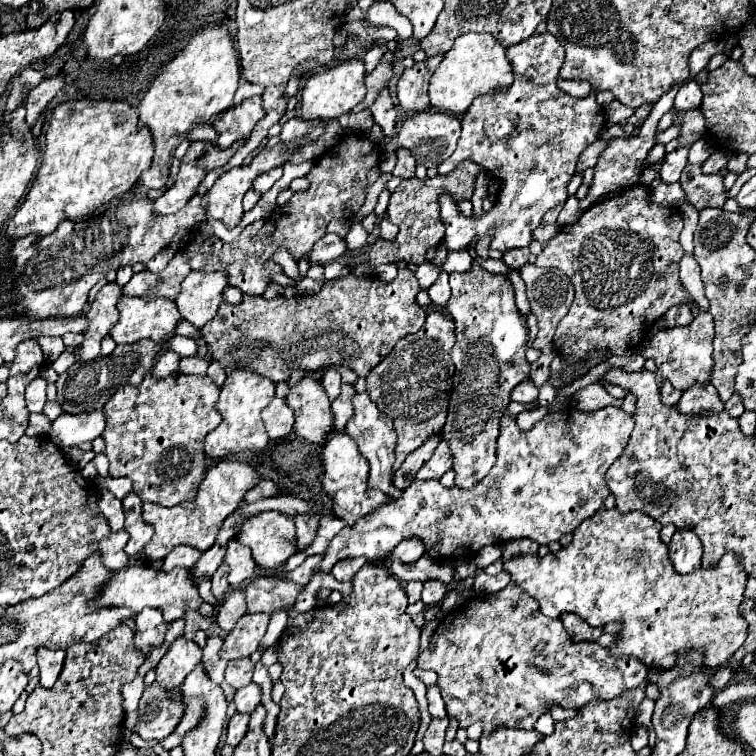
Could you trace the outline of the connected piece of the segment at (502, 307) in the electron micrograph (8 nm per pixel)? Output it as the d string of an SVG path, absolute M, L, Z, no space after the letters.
M477 262L469 272L453 272L451 274L451 298L447 302L447 312L455 320L455 334L457 342L451 350L451 358L455 364L455 378L453 378L453 396L449 404L447 422L443 426L441 438L449 442L453 454L453 470L457 474L455 484L459 488L469 488L477 484L493 466L495 462L495 440L499 436L499 418L503 416L507 404L511 402L511 390L529 378L531 364L525 358L525 342L529 338L525 316L519 312L515 304L515 292L507 276L491 274L483 270Z

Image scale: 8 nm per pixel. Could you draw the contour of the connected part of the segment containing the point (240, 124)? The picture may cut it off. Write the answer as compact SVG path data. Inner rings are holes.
M261 96L243 100L215 124L215 130L219 130L219 134L221 134L217 140L217 146L221 150L233 146L241 138L251 136L253 126L265 118L265 110L263 110L261 102L263 102Z

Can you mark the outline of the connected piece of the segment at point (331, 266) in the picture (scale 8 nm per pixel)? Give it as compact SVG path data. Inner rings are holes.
M337 261L328 263L325 266L324 276L327 280L332 280L335 278L342 278L350 273L348 266L343 265Z

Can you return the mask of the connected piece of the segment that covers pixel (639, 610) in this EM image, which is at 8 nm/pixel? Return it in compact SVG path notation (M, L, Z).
M611 508L611 510L597 510L591 518L587 518L575 532L573 532L573 542L567 546L567 548L561 548L559 552L549 552L545 558L539 558L539 556L531 556L531 554L525 554L523 558L517 558L517 560L509 560L505 562L505 570L511 574L511 580L521 586L531 598L535 598L539 602L539 608L545 616L549 618L559 618L561 614L565 612L575 612L577 616L581 616L587 624L591 626L605 626L609 622L621 622L621 632L617 634L617 642L613 642L609 646L609 654L613 654L615 658L637 658L639 662L643 662L645 666L655 666L657 670L665 670L669 666L675 664L677 660L677 654L685 648L703 648L705 650L705 666L709 668L717 668L719 664L723 664L747 638L747 622L743 620L743 616L739 614L739 604L743 600L743 592L745 592L745 586L747 586L747 574L743 570L743 560L735 554L735 552L727 552L721 556L721 560L717 562L717 566L711 566L711 568L699 568L699 570L693 570L691 574L679 574L669 558L669 550L667 546L661 542L659 538L659 532L661 532L661 524L655 522L653 518L649 518L647 514L641 514L641 512L629 512L629 514L621 514L617 508Z

